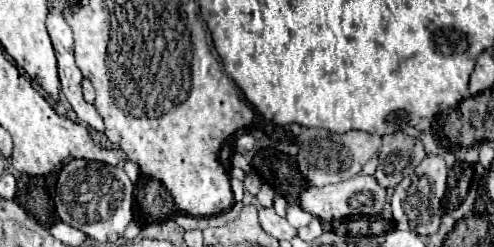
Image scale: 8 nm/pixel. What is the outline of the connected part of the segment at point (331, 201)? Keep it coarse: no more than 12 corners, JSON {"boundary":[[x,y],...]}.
{"boundary":[[374,176],[306,188],[302,210],[332,222],[384,212]]}

